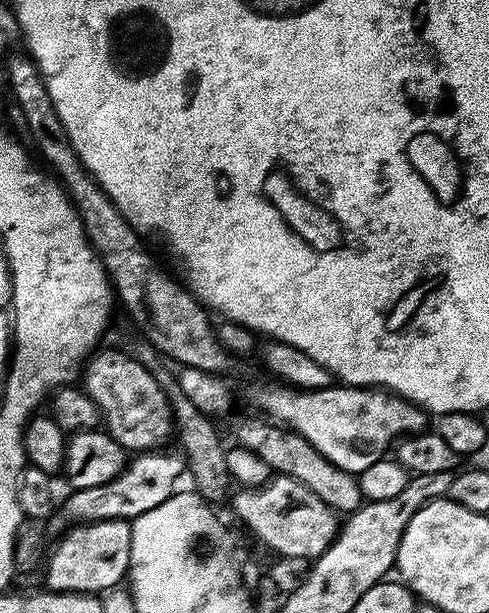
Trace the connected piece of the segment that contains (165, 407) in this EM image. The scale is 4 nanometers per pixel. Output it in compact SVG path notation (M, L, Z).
M101 347L90 356L83 366L83 388L85 394L97 405L97 412L103 422L103 429L114 437L126 451L157 451L169 436L174 436L173 411L169 406L167 395L163 393L155 376L151 371L143 367L128 352L120 353L117 349L105 349Z

